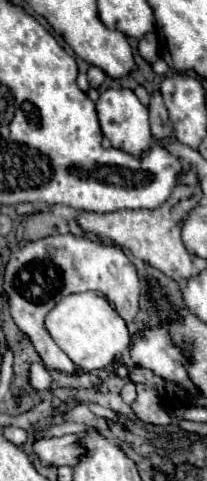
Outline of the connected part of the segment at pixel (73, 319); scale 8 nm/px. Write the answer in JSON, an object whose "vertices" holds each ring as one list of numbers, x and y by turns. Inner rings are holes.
{"vertices":[[82,292,62,298,46,316,46,330,52,340,68,354,82,370,100,370,110,366,124,350,128,350,130,334,124,320,108,304,106,298,94,292]]}

